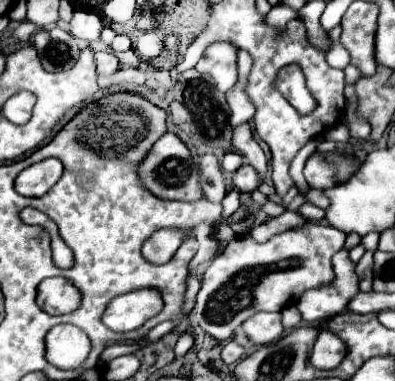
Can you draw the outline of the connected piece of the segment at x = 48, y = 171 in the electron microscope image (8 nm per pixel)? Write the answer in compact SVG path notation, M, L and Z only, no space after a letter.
M58 158L32 164L30 168L18 174L16 192L20 192L22 196L42 196L58 182L58 178L62 176L62 170L64 166Z

